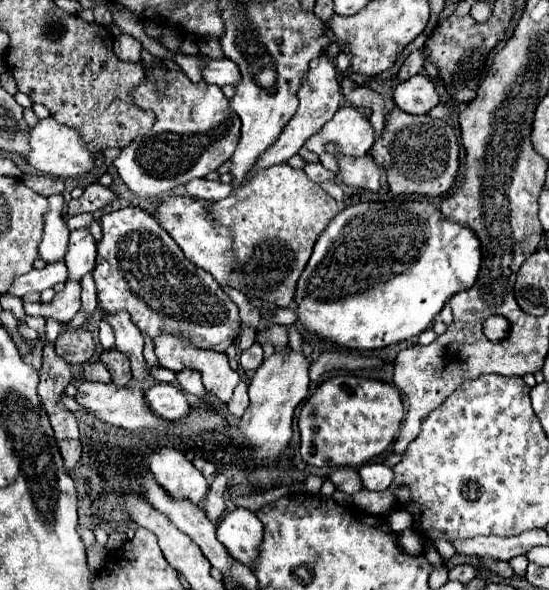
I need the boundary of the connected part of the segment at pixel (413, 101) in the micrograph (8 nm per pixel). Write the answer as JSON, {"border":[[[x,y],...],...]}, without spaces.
{"border":[[[415,75],[393,89],[393,103],[401,111],[407,111],[411,115],[423,115],[439,103],[439,95],[429,77]]]}

